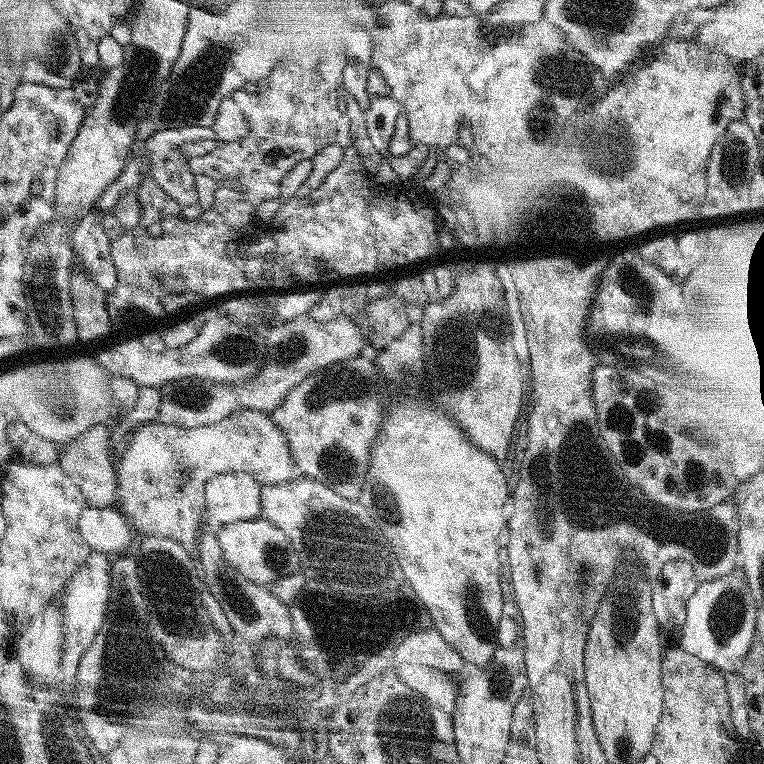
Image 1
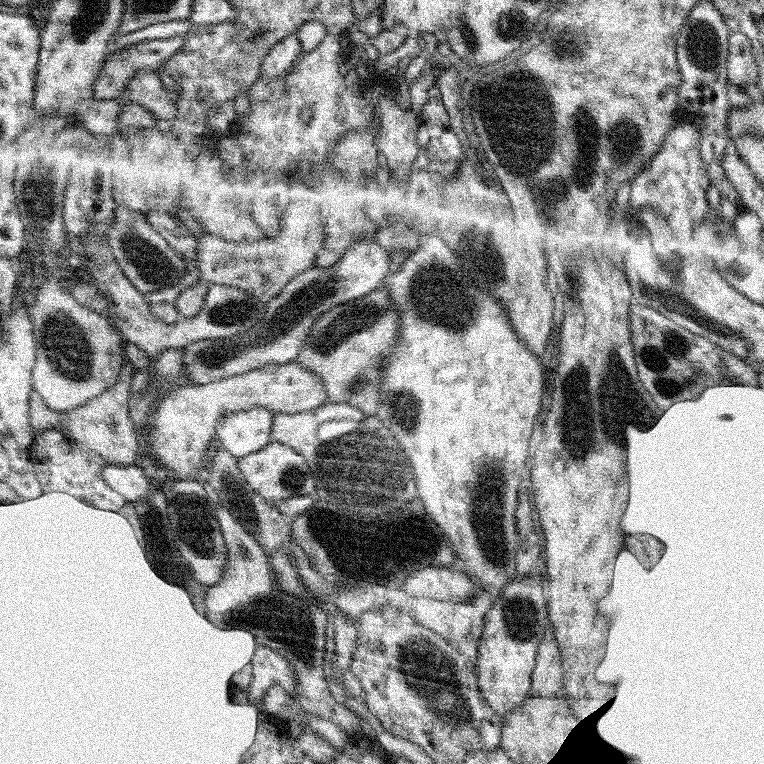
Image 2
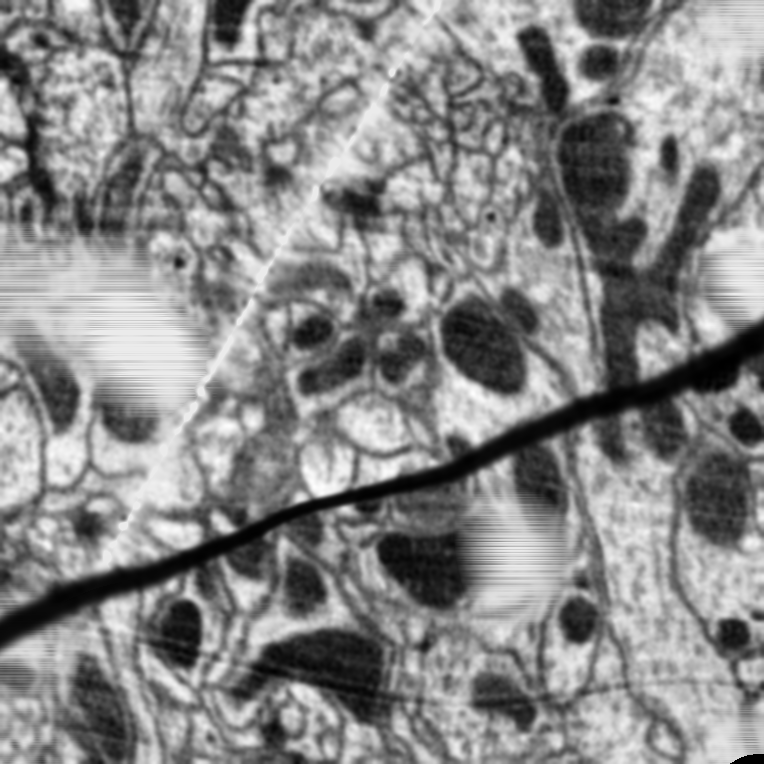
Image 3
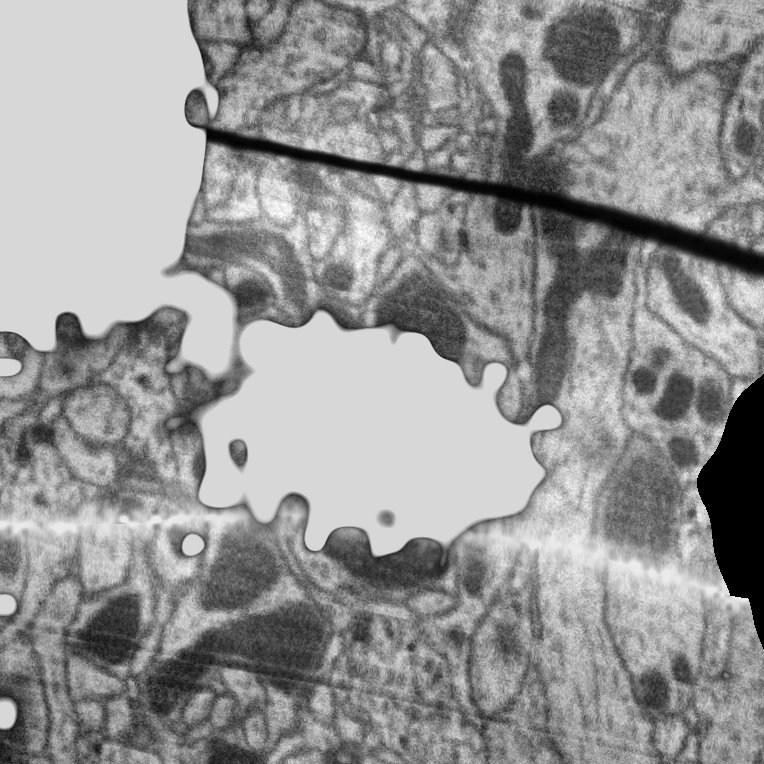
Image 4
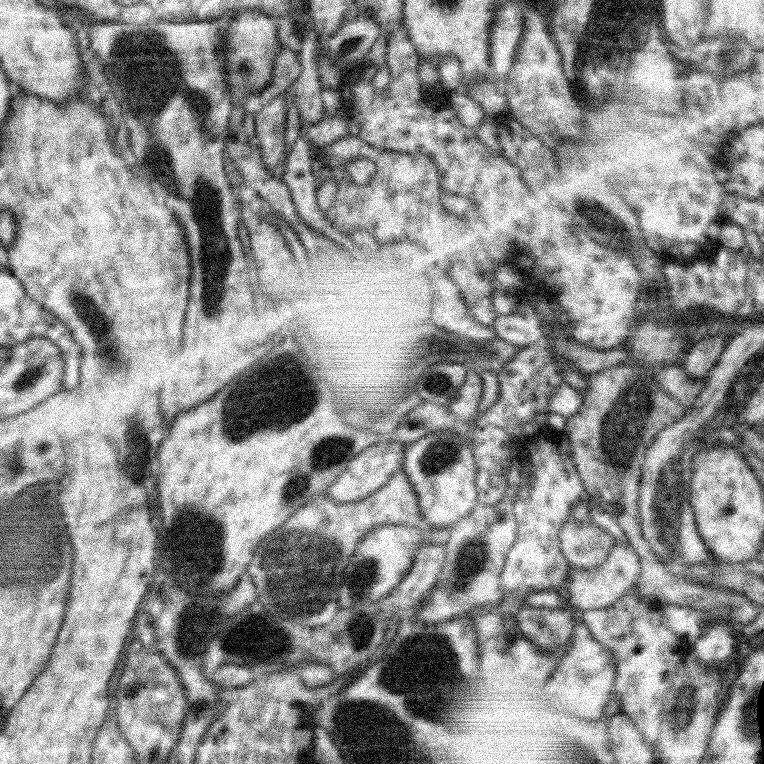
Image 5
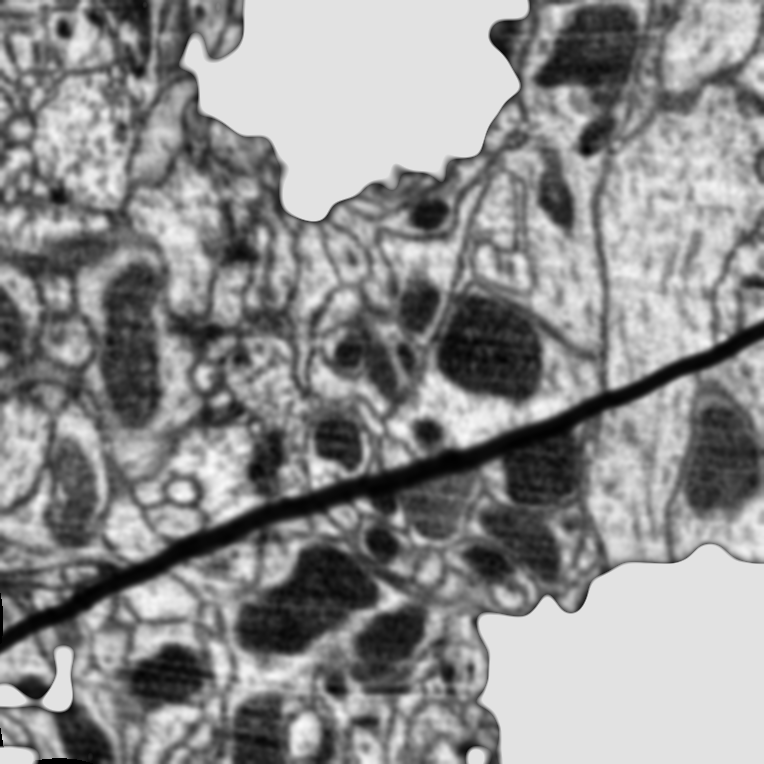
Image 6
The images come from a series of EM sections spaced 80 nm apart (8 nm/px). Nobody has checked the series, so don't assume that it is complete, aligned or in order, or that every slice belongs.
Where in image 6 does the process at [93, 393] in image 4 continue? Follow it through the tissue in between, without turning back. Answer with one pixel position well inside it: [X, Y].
[179, 523]

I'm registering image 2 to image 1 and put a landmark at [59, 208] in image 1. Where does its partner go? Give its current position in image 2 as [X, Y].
[28, 131]

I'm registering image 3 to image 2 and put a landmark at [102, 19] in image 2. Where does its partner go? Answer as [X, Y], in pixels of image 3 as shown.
[182, 55]

